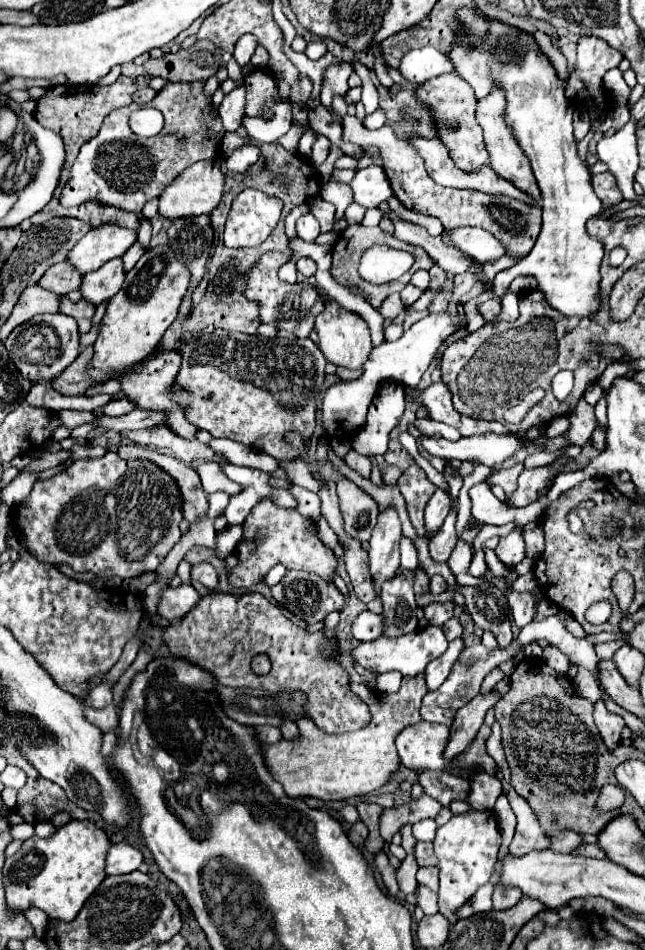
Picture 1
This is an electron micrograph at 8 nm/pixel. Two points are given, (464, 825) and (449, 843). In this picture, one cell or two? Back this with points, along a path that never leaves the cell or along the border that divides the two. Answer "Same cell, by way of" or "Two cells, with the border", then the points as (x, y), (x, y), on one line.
Same cell, by way of (458, 835)

